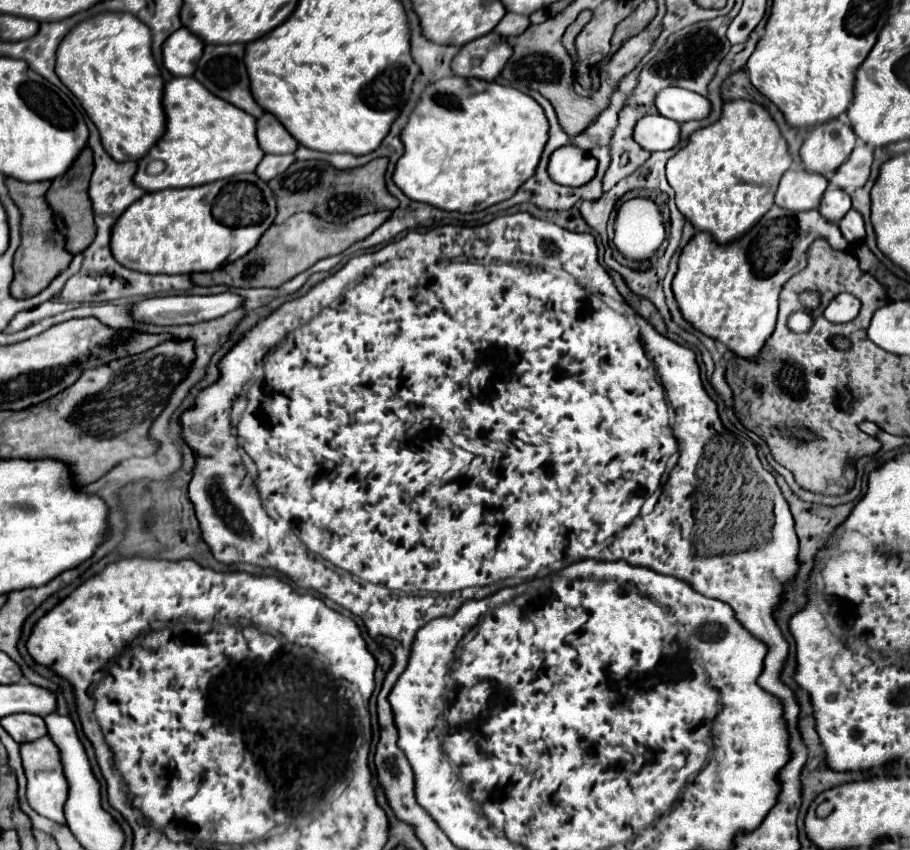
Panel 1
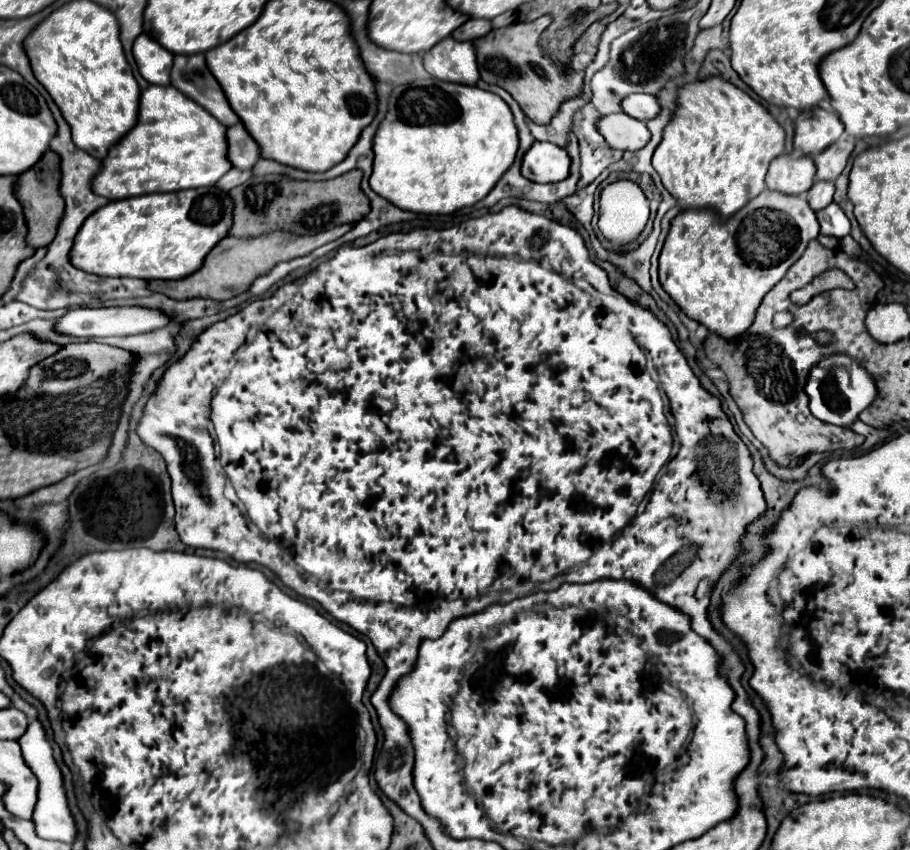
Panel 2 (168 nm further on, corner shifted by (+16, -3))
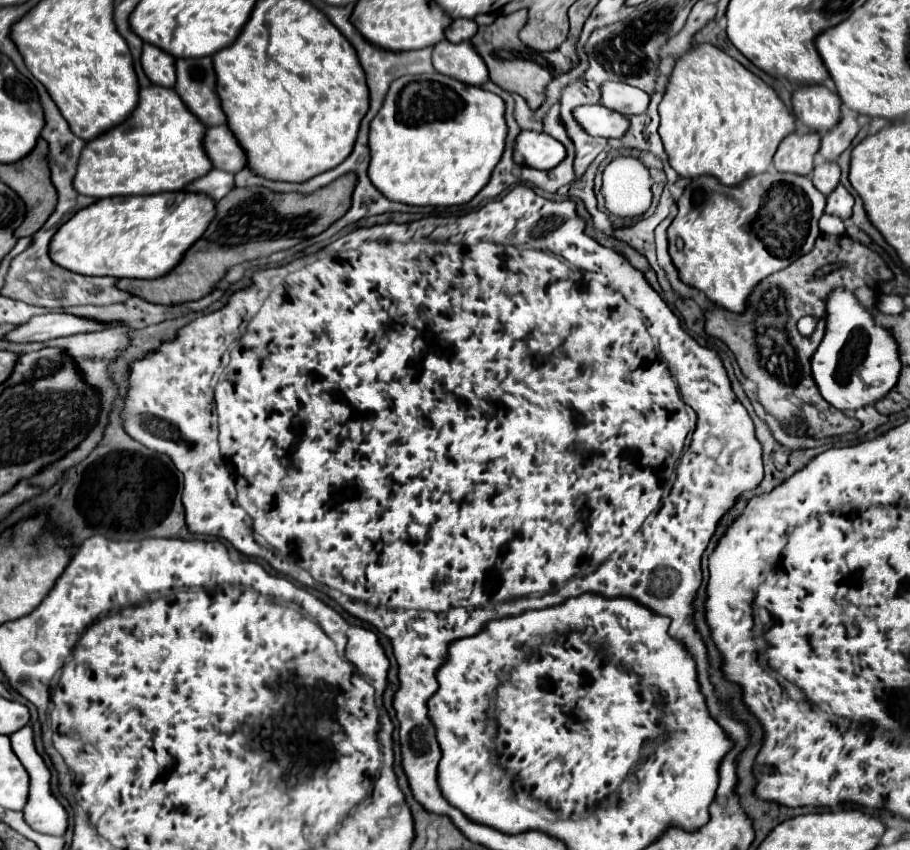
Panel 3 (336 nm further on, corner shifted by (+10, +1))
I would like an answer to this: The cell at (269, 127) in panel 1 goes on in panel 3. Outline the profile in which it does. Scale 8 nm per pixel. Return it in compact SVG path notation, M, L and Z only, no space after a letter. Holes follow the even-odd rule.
M228 125L208 127L204 137L204 149L214 165L214 169L224 169L228 173L238 173L248 165L246 151L234 137Z

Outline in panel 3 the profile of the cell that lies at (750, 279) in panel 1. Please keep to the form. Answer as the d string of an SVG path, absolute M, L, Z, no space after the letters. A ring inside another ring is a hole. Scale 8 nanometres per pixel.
M776 169L746 179L742 187L726 187L714 177L690 181L678 199L678 215L668 227L668 245L674 267L682 283L702 291L716 307L740 313L746 309L746 297L768 275L784 269L806 255L820 235L818 219L824 213L826 197L812 185L810 177L780 173Z

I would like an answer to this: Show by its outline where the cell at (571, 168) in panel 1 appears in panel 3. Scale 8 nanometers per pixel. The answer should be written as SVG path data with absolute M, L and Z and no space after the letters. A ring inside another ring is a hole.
M522 131L516 139L514 161L522 167L534 167L542 171L550 171L566 157L566 149L548 133Z

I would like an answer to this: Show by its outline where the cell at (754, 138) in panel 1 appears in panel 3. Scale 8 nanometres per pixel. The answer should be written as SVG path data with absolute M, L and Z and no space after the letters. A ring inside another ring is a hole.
M714 45L692 47L676 61L658 113L658 131L678 177L710 175L726 187L766 173L780 141L796 129L776 91Z

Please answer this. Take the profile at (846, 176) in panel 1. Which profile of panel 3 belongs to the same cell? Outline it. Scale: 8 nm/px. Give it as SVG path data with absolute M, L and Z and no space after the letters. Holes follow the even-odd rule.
M844 115L838 127L834 127L830 133L822 137L822 147L820 155L824 161L836 161L844 149L850 147L852 139L858 133L858 121L852 115Z

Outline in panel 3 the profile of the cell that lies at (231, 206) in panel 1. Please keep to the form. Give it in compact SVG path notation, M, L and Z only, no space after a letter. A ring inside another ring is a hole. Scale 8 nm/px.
M194 191L100 199L58 229L50 243L50 257L64 269L82 275L156 279L172 271L190 245L204 235L214 211L216 201Z

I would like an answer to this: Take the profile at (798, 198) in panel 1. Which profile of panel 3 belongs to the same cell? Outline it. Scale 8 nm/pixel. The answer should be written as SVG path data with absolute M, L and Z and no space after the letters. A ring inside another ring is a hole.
M796 133L788 135L776 155L774 155L774 167L776 171L786 171L794 175L810 175L814 169L814 155L820 149L820 135L808 133L804 137L798 137Z

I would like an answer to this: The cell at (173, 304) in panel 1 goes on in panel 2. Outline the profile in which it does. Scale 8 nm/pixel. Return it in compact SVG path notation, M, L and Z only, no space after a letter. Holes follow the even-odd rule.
M100 307L100 309L72 309L66 315L58 317L54 323L54 331L60 335L70 337L112 337L112 335L136 335L136 333L148 333L156 331L160 327L166 327L170 323L170 317L162 311L144 309L144 307Z

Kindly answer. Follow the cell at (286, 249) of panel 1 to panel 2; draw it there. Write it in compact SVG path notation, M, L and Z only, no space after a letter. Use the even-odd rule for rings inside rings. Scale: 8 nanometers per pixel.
M352 225L334 227L332 231L322 231L322 233L316 233L316 235L310 235L310 237L296 237L296 235L286 235L286 233L280 233L280 231L272 233L272 235L262 235L262 239L232 239L232 237L224 237L220 243L216 243L212 247L212 251L206 255L202 267L196 273L192 273L192 275L188 275L184 279L176 279L176 281L150 281L148 289L156 291L156 293L164 293L170 299L202 297L202 299L224 301L224 299L230 299L230 297L234 297L238 293L244 293L258 275L266 273L276 263L308 255L316 247L326 245L326 243L342 237L346 231L350 231L350 227Z

